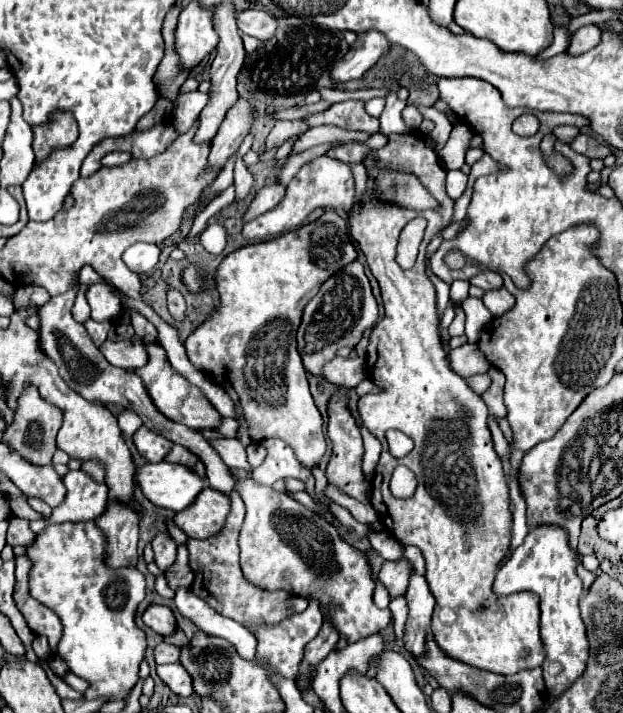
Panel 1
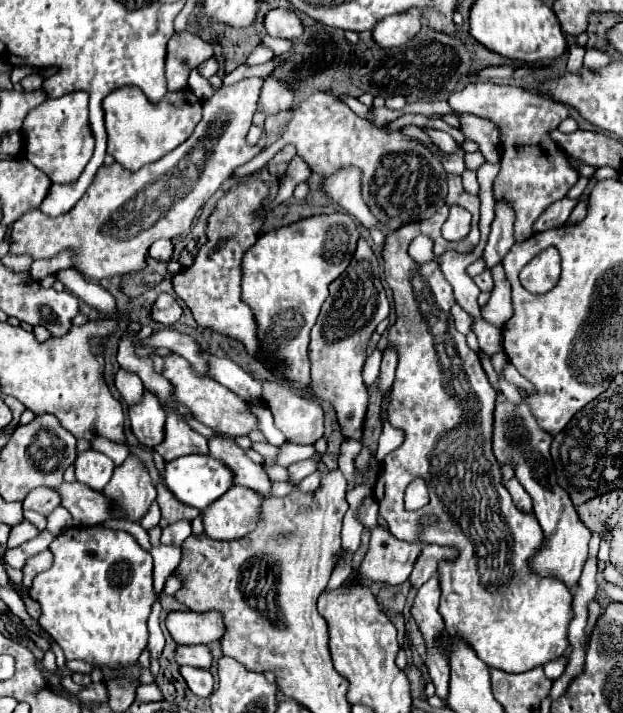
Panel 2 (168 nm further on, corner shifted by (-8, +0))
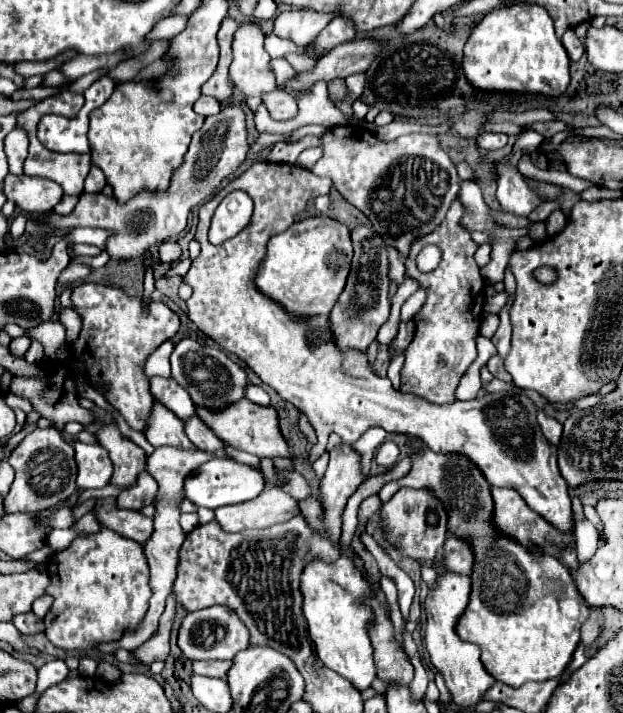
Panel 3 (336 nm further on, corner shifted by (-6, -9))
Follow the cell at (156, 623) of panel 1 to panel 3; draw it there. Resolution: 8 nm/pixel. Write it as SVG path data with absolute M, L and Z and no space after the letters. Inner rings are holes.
M211 606L189 612L183 618L177 644L183 656L189 660L231 660L239 650L249 646L249 634L247 634L247 626L243 626L239 616L231 608ZM193 628L195 628L195 642L193 642Z

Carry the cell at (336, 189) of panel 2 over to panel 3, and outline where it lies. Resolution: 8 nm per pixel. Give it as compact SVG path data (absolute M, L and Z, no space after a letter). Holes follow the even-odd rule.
M388 246L387 247L388 258L390 264L388 277L391 281L402 284L405 280L405 266L402 262L401 255L395 248Z

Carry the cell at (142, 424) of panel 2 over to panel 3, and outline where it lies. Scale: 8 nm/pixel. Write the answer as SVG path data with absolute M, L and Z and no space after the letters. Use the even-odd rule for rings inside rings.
M95 282L75 286L71 302L73 310L79 312L83 320L79 336L85 340L85 350L77 350L73 356L85 364L93 388L97 388L107 402L125 416L133 430L143 432L153 404L149 378L145 376L143 366L153 350L177 334L179 316L163 302L151 300L149 306L143 308L139 296L129 296L115 286Z

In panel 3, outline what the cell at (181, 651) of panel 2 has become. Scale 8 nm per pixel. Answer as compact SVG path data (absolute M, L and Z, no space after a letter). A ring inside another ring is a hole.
M207 660L207 662L193 662L193 672L201 676L215 676L227 678L227 670L231 668L231 660Z

